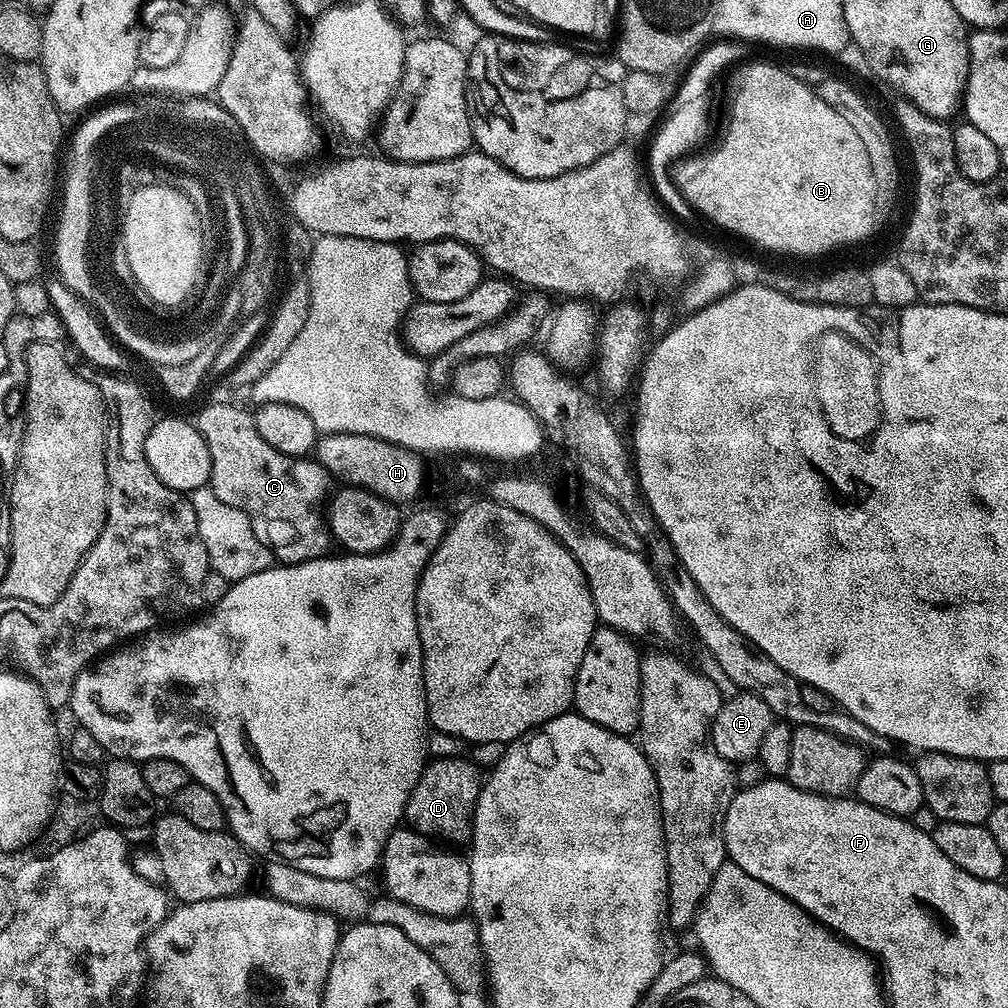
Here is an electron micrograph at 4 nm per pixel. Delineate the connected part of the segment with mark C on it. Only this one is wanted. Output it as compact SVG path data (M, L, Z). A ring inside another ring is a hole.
M208 404L194 416L194 423L210 450L212 492L218 494L226 506L234 506L234 510L242 510L242 514L250 518L250 526L254 526L254 534L258 534L258 542L266 545L281 565L321 560L329 555L331 548L328 547L334 544L326 519L326 505L330 500L330 475L316 458L287 456L274 450L274 446L270 446L270 442L258 434L255 415L236 404Z

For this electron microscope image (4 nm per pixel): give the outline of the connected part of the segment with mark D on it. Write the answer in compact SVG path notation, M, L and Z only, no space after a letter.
M462 756L437 757L425 765L404 811L405 823L412 831L448 844L465 845L471 841L472 818L483 781L482 772L480 776L479 770L464 759Z

